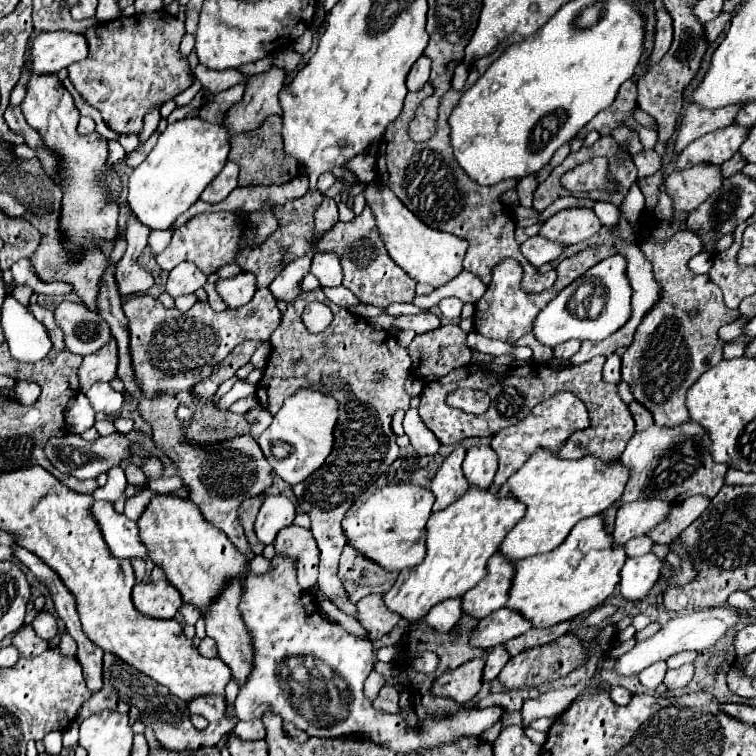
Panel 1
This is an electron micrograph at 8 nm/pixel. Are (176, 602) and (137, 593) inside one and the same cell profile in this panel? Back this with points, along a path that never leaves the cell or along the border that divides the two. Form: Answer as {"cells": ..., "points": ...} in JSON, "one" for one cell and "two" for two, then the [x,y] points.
{"cells":"one","points":[[161,593]]}

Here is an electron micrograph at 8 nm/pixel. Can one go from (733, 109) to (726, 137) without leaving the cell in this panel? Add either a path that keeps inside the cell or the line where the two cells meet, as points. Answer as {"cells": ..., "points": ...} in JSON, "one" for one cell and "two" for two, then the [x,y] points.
{"cells":"two","points":[[677,153],[684,150],[690,142],[734,123]]}

